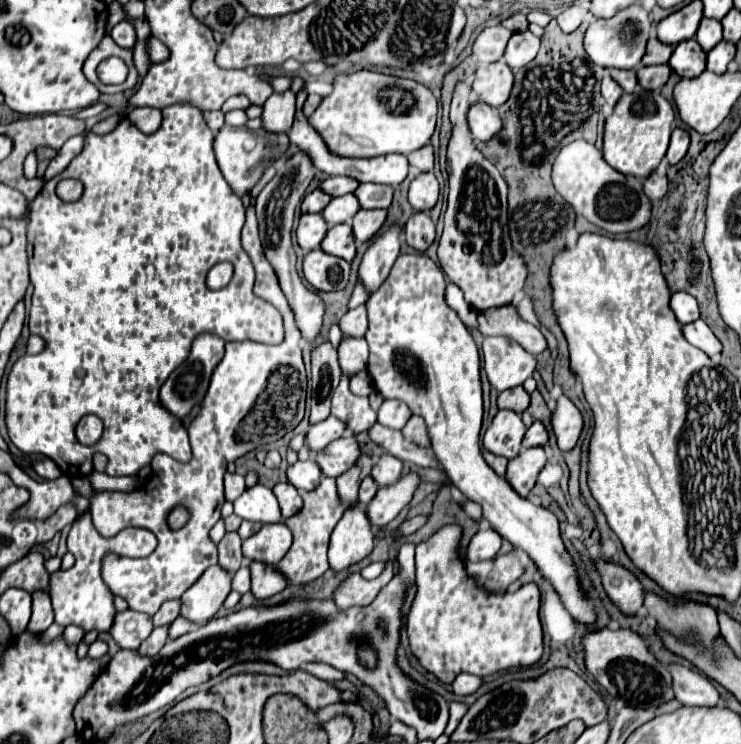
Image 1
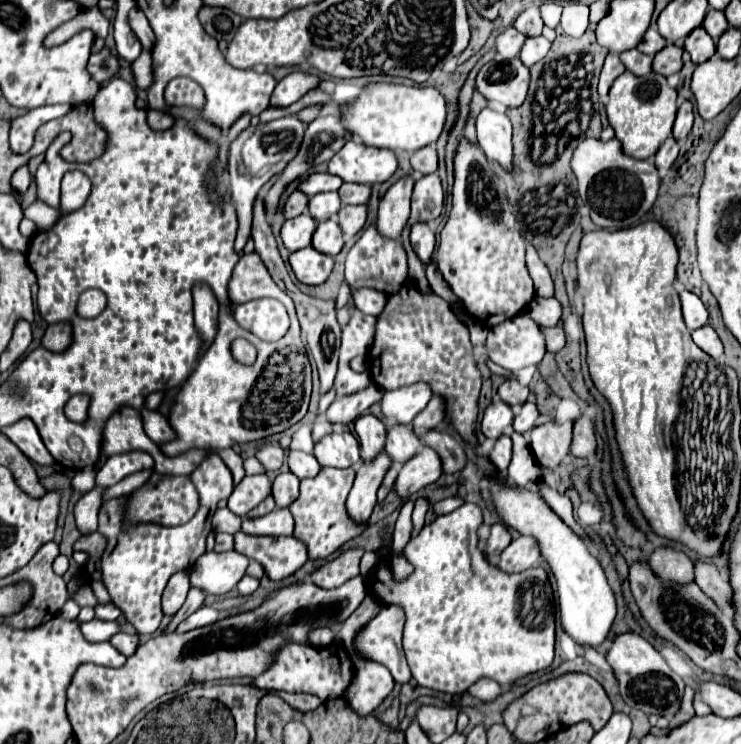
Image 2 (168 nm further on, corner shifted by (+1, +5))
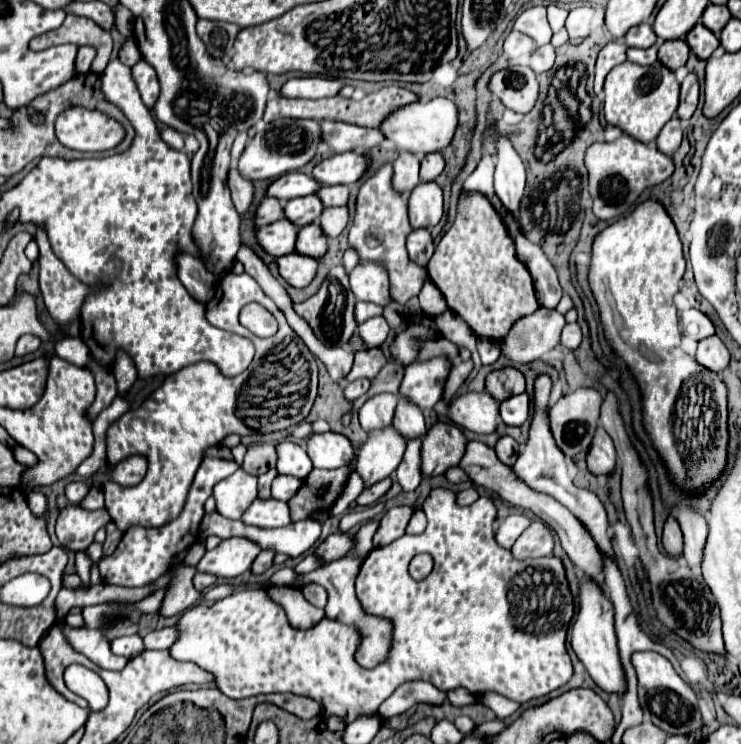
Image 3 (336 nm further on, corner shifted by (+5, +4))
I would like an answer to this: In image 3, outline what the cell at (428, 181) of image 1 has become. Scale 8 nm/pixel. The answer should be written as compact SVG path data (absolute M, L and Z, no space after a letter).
M434 181L420 183L412 189L408 199L408 217L414 229L432 229L440 221L442 213L442 189Z

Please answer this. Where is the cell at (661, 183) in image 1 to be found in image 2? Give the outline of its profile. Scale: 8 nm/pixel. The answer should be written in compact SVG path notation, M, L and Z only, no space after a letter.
M670 134L670 136L666 138L666 142L660 146L660 150L654 154L654 164L656 164L656 168L658 168L660 172L668 172L670 166L674 164L674 160L676 160L676 156L678 156L678 150L680 150L680 144L678 144L678 140Z

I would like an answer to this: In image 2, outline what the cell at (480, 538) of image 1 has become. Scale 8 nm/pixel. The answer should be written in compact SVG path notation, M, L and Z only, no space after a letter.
M498 522L498 524L492 526L492 532L490 532L490 538L488 538L488 550L486 550L486 554L488 554L488 556L492 556L492 554L500 556L502 550L504 550L510 542L512 542L512 532L510 532L504 524Z

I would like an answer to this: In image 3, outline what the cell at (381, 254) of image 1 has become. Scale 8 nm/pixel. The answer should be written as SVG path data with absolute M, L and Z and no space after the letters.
M402 151L400 157L394 161L392 189L396 189L396 193L408 197L408 193L420 183L418 169L420 169L420 161L412 153Z

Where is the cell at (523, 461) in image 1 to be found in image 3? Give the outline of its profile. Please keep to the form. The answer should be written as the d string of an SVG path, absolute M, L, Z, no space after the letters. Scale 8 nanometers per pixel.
M578 389L558 399L550 411L550 429L556 445L566 457L588 451L596 431L602 397L594 389Z

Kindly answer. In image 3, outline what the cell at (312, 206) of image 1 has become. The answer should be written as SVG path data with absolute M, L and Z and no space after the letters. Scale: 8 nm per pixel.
M266 197L264 201L262 201L262 205L258 207L258 211L256 211L256 225L258 227L264 227L264 225L268 225L268 223L272 223L272 221L278 221L280 217L284 217L284 207L282 207L282 203L274 197Z

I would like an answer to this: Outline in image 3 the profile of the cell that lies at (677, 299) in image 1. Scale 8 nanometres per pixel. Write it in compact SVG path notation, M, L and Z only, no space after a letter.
M684 309L680 317L682 317L682 333L684 333L684 337L700 341L704 337L714 335L714 325L702 311Z

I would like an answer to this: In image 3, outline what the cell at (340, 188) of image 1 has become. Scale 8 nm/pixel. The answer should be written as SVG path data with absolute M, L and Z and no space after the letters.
M294 171L294 173L286 173L280 179L276 179L268 187L268 195L276 197L280 201L290 201L292 197L304 197L304 195L318 193L320 187L322 185L312 175L304 175L300 171Z

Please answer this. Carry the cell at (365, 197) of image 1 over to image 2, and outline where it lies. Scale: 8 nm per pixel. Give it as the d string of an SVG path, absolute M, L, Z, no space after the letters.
M342 184L338 188L342 204L366 204L370 198L370 186L366 184Z

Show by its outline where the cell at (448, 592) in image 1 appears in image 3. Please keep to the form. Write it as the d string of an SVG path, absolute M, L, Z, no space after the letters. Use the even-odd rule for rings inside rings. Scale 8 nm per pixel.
M434 489L428 499L424 501L424 513L428 517L428 525L426 525L426 531L422 535L402 535L400 539L392 541L390 545L386 547L376 547L368 553L368 557L364 559L362 567L360 567L360 573L356 577L356 595L362 603L362 609L370 615L380 615L380 617L388 617L394 621L394 637L392 637L392 651L390 651L390 659L378 667L374 667L372 671L368 669L362 669L356 661L354 661L354 651L356 651L356 645L358 645L358 633L356 629L352 627L344 627L344 625L336 625L334 621L328 621L326 617L312 629L312 631L296 631L290 627L288 619L286 619L286 613L280 605L272 603L266 595L264 589L248 589L248 591L240 591L236 595L230 595L222 601L216 601L212 607L206 607L206 605L198 605L198 607L192 607L188 611L184 611L184 615L180 617L180 621L176 623L178 629L180 629L180 635L178 635L178 641L170 647L170 655L178 661L194 661L196 665L200 665L202 669L214 673L216 677L216 685L218 689L232 697L232 699L246 699L246 697L252 697L252 695L260 695L260 693L294 693L294 695L304 695L304 697L312 697L314 701L318 701L324 709L326 715L338 715L342 717L346 723L354 721L358 715L362 713L372 713L380 707L380 703L394 693L394 689L404 683L404 681L410 681L410 679L420 679L420 681L428 681L432 685L436 685L436 689L440 691L450 691L450 689L456 689L456 687L466 687L472 695L482 695L486 691L496 691L516 703L524 703L524 701L530 701L534 697L542 697L558 687L562 687L570 675L572 675L572 663L570 663L570 657L568 657L568 651L566 651L566 629L568 629L568 623L572 621L572 615L574 615L574 605L572 605L572 595L568 591L568 583L566 583L566 577L564 577L564 567L562 567L562 561L558 557L538 557L538 559L526 559L526 561L514 561L510 551L508 549L502 549L500 545L496 545L494 541L494 529L492 529L492 523L496 519L496 507L492 503L492 499L488 497L480 497L478 501L474 501L472 505L468 507L458 507L456 505L456 495L448 489ZM416 553L430 553L432 559L434 559L434 569L432 573L422 579L422 581L414 581L410 575L408 575L408 563L410 559L416 555Z

